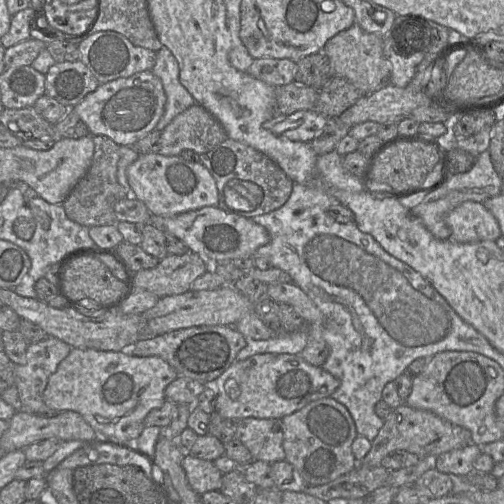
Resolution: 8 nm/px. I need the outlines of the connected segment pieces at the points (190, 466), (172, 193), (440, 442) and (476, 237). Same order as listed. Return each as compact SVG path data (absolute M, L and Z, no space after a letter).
M185 453L182 466L190 487L198 495L220 491L223 473L213 461L199 459Z
M159 153L139 155L127 168L127 180L131 196L141 201L153 217L169 217L203 207L217 207L218 190L213 176L202 164L184 161L179 156L163 156Z
M403 403L395 408L385 419L385 423L377 436L371 441L372 447L362 459L362 466L379 467L383 458L396 450L406 450L417 454L420 458L442 454L462 448L471 443L471 432L465 427L455 425L428 410L410 407Z
M463 202L445 216L445 222L457 243L495 242L502 236L495 217L479 202Z

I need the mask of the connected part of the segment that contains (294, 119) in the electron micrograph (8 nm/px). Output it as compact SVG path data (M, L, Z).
M300 110L283 115L283 121L274 125L269 131L290 141L310 143L328 122L329 119L313 110Z

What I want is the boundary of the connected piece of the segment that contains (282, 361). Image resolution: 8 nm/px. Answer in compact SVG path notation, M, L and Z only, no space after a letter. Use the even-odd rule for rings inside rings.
M256 354L243 361L235 361L213 383L216 390L215 412L223 418L239 421L245 418L282 419L307 404L330 397L341 381L332 374L306 362L299 354Z

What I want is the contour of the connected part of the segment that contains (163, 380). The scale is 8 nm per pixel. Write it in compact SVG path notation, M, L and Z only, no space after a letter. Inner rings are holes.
M72 348L48 378L43 401L56 413L79 413L98 437L134 444L145 427L145 417L164 404L165 389L177 377L176 371L158 356L134 356L129 350Z

